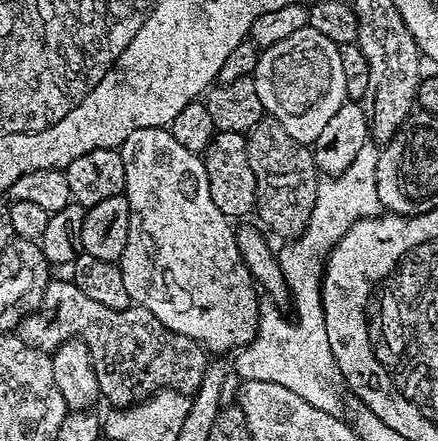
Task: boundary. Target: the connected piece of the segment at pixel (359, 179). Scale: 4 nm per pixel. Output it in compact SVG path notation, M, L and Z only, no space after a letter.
M368 143L360 147L356 159L344 167L342 173L326 175L319 180L316 191L316 203L310 216L308 232L305 234L306 249L278 249L276 258L280 268L283 269L284 279L289 289L289 300L294 303L294 313L298 318L289 321L282 317L282 309L274 303L262 303L258 306L258 330L256 335L242 349L237 350L233 358L234 369L239 373L242 381L263 381L264 383L278 383L280 387L288 387L295 395L300 395L304 403L312 403L312 407L320 407L320 411L328 411L328 415L342 417L342 397L338 394L333 383L330 382L330 369L332 373L332 358L328 347L328 331L324 323L322 310L322 276L323 266L314 262L314 257L321 258L327 251L333 249L337 241L353 227L360 219L381 217L384 210L380 203L380 195L376 195L376 167L380 149L377 144Z

